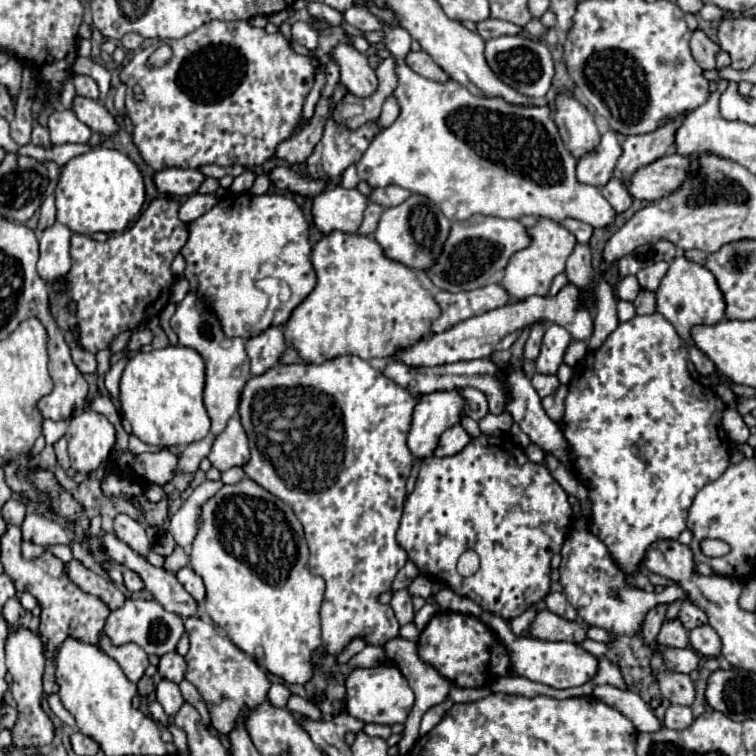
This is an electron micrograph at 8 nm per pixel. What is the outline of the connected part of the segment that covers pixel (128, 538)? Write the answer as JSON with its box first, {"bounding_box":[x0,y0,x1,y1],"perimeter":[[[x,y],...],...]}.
{"bounding_box":[114,515,150,555],"perimeter":[[[118,515],[114,519],[114,533],[126,543],[130,545],[136,553],[140,555],[148,555],[150,553],[150,537],[146,533],[146,527],[140,525],[138,521],[126,517],[126,515]]]}

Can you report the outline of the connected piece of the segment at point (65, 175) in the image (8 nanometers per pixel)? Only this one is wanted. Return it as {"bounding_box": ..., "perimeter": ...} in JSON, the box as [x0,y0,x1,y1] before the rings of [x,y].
{"bounding_box":[56,147,146,235],"perimeter":[[[94,147],[82,153],[62,169],[56,185],[56,219],[70,231],[80,235],[90,233],[122,233],[128,223],[140,213],[146,191],[138,165],[122,151],[108,147]]]}

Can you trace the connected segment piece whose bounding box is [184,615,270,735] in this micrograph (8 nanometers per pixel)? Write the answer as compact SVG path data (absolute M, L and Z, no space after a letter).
M192 615L184 621L184 627L190 635L190 651L186 653L186 681L190 681L206 701L212 727L218 733L228 735L234 729L234 723L244 705L248 709L254 709L258 703L266 699L266 691L270 689L266 671L262 671L254 659L246 657L240 649L236 649L232 641L226 635L222 635L210 619Z

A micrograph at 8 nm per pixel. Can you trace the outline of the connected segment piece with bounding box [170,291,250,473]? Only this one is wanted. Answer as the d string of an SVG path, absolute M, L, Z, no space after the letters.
M188 291L188 295L184 297L184 301L178 303L178 309L176 309L174 317L170 319L170 325L172 325L174 333L178 335L178 343L184 345L184 347L196 349L202 355L204 363L206 363L204 405L206 405L208 415L212 419L212 429L210 429L210 435L204 437L202 441L190 443L184 449L184 455L178 459L178 463L180 463L178 471L182 471L182 473L194 473L194 471L198 471L200 461L204 457L208 457L216 435L222 433L222 429L226 427L228 419L238 411L238 403L240 403L240 397L242 397L242 387L250 379L250 359L246 355L244 339L228 339L224 335L224 331L222 331L222 323L218 319L218 315L214 315L208 299L202 297L202 295L198 295L196 291Z

